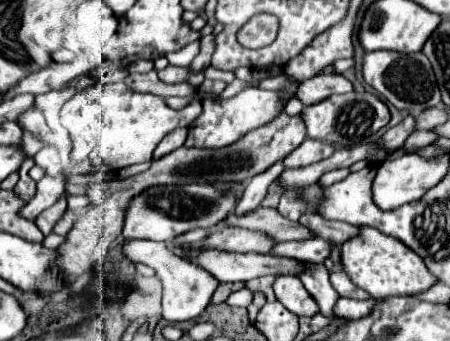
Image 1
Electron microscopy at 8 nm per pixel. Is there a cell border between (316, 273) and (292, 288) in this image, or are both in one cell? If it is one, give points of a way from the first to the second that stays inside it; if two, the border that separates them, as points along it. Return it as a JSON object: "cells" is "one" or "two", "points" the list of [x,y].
{"cells":"two","points":[[299,277],[307,292],[311,294],[319,305],[319,313]]}

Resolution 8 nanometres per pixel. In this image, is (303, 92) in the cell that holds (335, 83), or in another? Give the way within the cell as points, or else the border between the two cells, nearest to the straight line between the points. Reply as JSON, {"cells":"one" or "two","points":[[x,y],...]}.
{"cells":"one","points":[[334,82]]}

